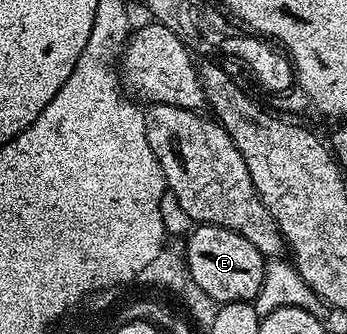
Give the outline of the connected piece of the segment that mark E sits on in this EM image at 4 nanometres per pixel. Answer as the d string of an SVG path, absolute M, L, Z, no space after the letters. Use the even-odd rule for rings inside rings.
M197 224L193 229L196 230L188 237L186 260L189 273L195 283L198 283L199 287L210 295L210 298L219 303L255 302L258 291L262 287L266 260L258 251L258 247L254 247L254 243L250 243L250 239L242 239L242 235L238 235L226 227Z

